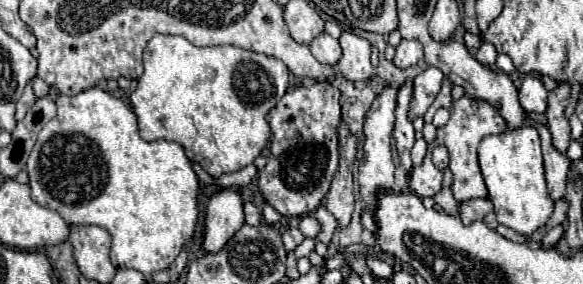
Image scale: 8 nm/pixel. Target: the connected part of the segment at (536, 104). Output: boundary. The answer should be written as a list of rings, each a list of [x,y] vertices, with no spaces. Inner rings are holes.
[[[525,76],[519,88],[519,102],[525,112],[545,114],[547,108],[547,90],[541,84],[539,76]]]

